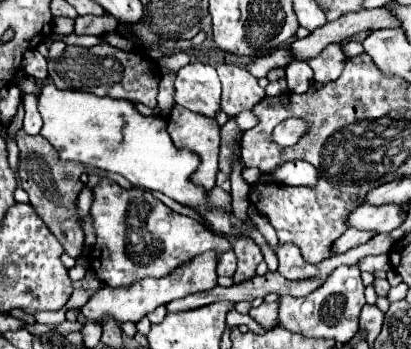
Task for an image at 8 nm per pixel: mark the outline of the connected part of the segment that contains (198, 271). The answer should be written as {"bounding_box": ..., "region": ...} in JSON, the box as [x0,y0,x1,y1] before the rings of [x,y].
{"bounding_box":[82,252,218,324],"region":[[[206,252],[200,254],[198,258],[192,258],[188,264],[182,264],[180,268],[176,268],[170,276],[166,278],[144,278],[140,282],[134,282],[134,286],[130,288],[108,288],[102,286],[90,300],[88,304],[82,306],[82,316],[90,322],[102,322],[104,318],[114,318],[116,322],[124,324],[124,322],[138,322],[142,320],[146,314],[154,312],[158,306],[168,304],[170,300],[182,298],[186,294],[192,292],[200,292],[200,290],[208,290],[216,286],[216,264],[218,264],[218,256],[214,252]]]}

